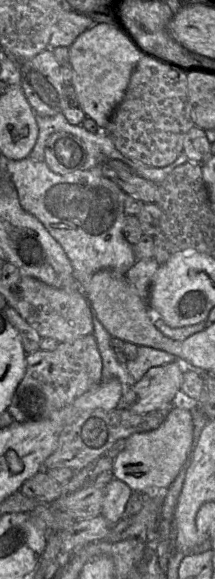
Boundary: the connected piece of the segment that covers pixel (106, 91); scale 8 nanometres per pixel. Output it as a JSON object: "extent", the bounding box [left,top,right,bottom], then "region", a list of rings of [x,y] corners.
{"extent":[69,22,142,129],"region":[[[96,22],[80,34],[69,51],[73,86],[79,103],[86,117],[106,129],[114,111],[125,97],[130,78],[142,54],[124,31],[105,22]]]}

